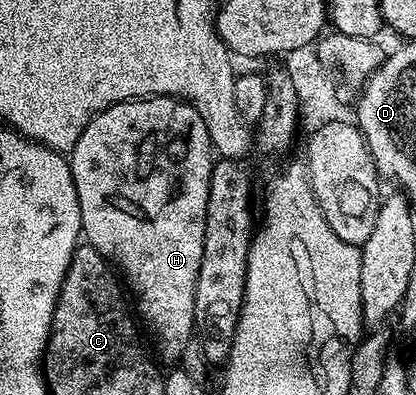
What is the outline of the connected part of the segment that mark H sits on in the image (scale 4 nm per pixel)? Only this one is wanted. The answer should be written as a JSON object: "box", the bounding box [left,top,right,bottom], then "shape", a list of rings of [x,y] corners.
{"box":[68,95,216,361],"shape":[[[154,95],[154,96],[152,96],[152,98],[150,98],[150,99],[129,99],[129,101],[128,101],[128,102],[126,102],[126,103],[113,103],[113,105],[112,105],[112,106],[111,106],[111,107],[109,107],[109,108],[108,108],[108,109],[104,109],[104,110],[103,110],[103,111],[102,111],[102,112],[101,112],[101,113],[100,113],[100,114],[99,114],[99,115],[97,115],[97,116],[96,116],[96,117],[95,117],[95,118],[94,118],[94,119],[93,119],[93,120],[92,120],[92,121],[88,121],[88,125],[87,125],[87,126],[86,126],[86,128],[85,128],[85,129],[83,129],[83,131],[82,131],[82,132],[81,132],[81,133],[80,133],[80,137],[79,137],[79,138],[78,138],[78,140],[77,140],[77,141],[76,141],[76,145],[75,145],[75,146],[74,146],[74,148],[72,148],[72,149],[71,149],[71,151],[70,151],[70,152],[68,152],[68,162],[69,162],[69,165],[70,165],[70,168],[71,168],[71,169],[72,169],[72,181],[73,181],[73,182],[74,182],[74,184],[75,184],[75,185],[76,185],[76,197],[77,197],[77,198],[78,198],[78,200],[79,200],[79,201],[80,201],[80,213],[81,213],[81,214],[82,214],[82,235],[83,235],[83,236],[84,236],[84,239],[85,239],[85,242],[86,242],[86,243],[87,243],[87,244],[89,244],[89,246],[91,246],[91,247],[94,247],[94,248],[95,248],[95,249],[96,249],[96,250],[97,250],[97,251],[99,251],[99,252],[100,252],[100,253],[101,253],[101,254],[102,254],[102,255],[103,255],[103,256],[104,256],[104,257],[105,257],[105,259],[106,259],[106,262],[107,262],[107,263],[109,263],[109,264],[111,264],[111,265],[113,265],[113,266],[114,266],[114,267],[115,267],[115,268],[117,268],[117,270],[118,270],[118,271],[119,271],[119,272],[120,272],[120,275],[121,275],[121,278],[122,278],[122,279],[123,279],[123,280],[124,280],[124,283],[125,283],[125,286],[126,286],[126,287],[127,287],[127,288],[128,288],[128,291],[129,291],[129,294],[130,294],[130,295],[131,295],[131,296],[132,296],[132,299],[133,299],[133,295],[132,295],[132,294],[134,294],[134,299],[135,299],[135,301],[136,301],[136,302],[138,302],[138,311],[139,311],[139,312],[138,312],[138,311],[137,311],[137,314],[138,314],[138,315],[139,315],[139,316],[140,316],[140,319],[141,319],[141,315],[140,315],[140,314],[142,314],[142,319],[143,319],[143,321],[144,321],[144,322],[146,322],[146,323],[147,323],[147,325],[148,325],[148,326],[150,326],[150,331],[151,331],[151,333],[152,333],[152,334],[154,334],[154,335],[155,335],[155,337],[156,337],[156,338],[158,338],[158,339],[159,339],[159,343],[158,343],[158,347],[159,347],[159,349],[160,349],[160,350],[162,350],[162,351],[163,351],[163,353],[164,353],[164,354],[166,354],[166,355],[171,355],[171,357],[172,357],[172,358],[174,358],[174,361],[178,361],[178,360],[181,360],[181,357],[182,357],[182,350],[183,350],[183,349],[185,349],[185,346],[186,346],[186,345],[188,345],[188,343],[189,343],[189,341],[190,341],[190,339],[191,339],[191,336],[193,336],[193,335],[194,335],[194,334],[195,334],[195,331],[196,331],[196,324],[195,324],[195,322],[194,322],[194,310],[195,310],[195,309],[196,309],[196,281],[197,281],[197,280],[198,280],[198,278],[199,278],[199,277],[200,277],[200,261],[201,261],[201,260],[202,260],[202,258],[203,258],[203,257],[204,257],[204,225],[205,225],[205,224],[206,224],[206,210],[207,210],[207,209],[208,209],[208,189],[209,189],[209,188],[210,188],[210,170],[211,170],[211,169],[213,169],[213,168],[214,168],[214,164],[215,164],[215,162],[216,162],[216,159],[215,159],[215,156],[214,156],[214,155],[213,155],[213,154],[212,154],[212,148],[211,148],[211,146],[210,146],[210,138],[209,138],[209,137],[208,137],[208,129],[207,129],[207,128],[206,128],[206,126],[205,126],[205,125],[204,125],[204,117],[200,117],[200,113],[196,113],[196,109],[195,109],[195,108],[194,108],[194,106],[192,106],[192,105],[191,105],[191,103],[183,103],[183,102],[182,102],[182,100],[181,100],[181,99],[174,99],[174,98],[172,98],[172,97],[171,97],[171,95]]]}

